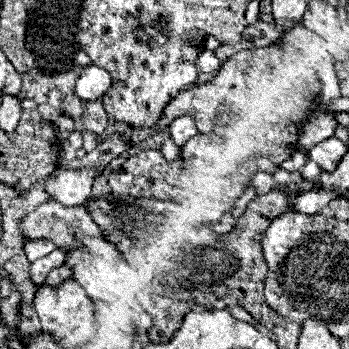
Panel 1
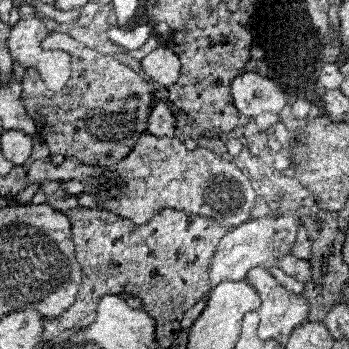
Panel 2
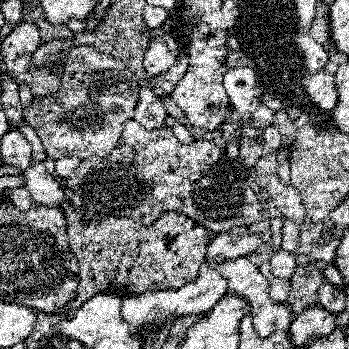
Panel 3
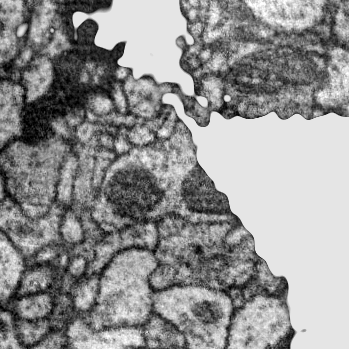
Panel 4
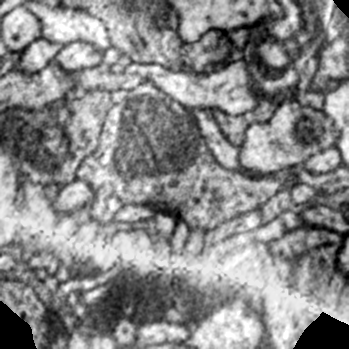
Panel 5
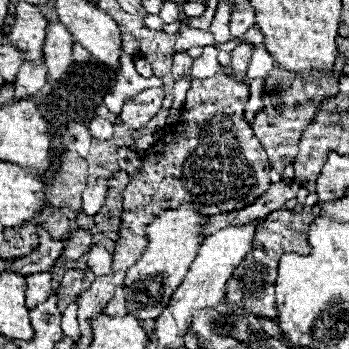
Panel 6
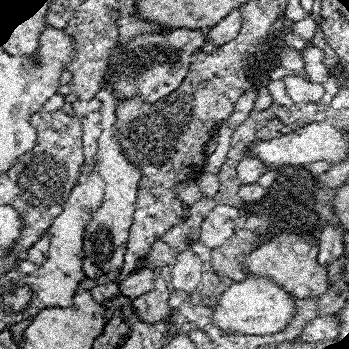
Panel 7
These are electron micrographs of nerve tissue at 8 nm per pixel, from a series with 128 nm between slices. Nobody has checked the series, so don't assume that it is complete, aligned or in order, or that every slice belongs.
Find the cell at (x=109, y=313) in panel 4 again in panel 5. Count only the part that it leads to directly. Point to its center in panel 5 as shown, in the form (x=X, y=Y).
(x=295, y=133)

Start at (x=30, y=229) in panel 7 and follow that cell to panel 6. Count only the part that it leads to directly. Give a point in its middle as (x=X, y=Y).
(x=251, y=286)

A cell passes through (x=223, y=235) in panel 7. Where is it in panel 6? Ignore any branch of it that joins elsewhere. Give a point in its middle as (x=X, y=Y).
(x=93, y=195)

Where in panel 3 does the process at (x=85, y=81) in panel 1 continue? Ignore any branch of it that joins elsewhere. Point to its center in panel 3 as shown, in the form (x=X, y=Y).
(x=242, y=85)

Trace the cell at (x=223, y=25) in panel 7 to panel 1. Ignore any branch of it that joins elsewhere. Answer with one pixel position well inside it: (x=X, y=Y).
(x=180, y=131)

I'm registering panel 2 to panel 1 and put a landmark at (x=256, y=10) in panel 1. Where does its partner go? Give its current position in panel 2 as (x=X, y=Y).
(x=98, y=17)

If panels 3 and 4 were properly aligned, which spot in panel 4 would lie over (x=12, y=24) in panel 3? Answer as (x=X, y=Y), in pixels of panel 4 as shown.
(x=336, y=24)

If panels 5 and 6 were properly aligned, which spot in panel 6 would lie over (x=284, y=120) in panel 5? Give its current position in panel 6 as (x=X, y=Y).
(x=158, y=291)

